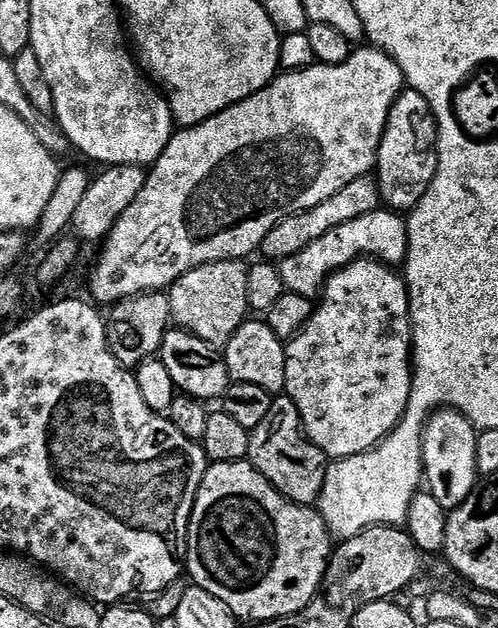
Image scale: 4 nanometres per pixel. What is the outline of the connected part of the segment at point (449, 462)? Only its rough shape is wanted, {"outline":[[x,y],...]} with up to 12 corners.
{"outline":[[455,409],[424,425],[427,492],[445,511],[476,489],[478,430]]}

